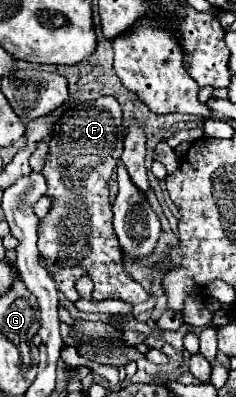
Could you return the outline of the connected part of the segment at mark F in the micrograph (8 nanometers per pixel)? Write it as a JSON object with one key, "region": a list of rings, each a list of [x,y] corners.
{"region":[[[105,96],[93,102],[77,104],[73,110],[67,110],[59,122],[53,126],[51,142],[49,142],[49,154],[43,168],[43,174],[47,178],[47,196],[55,200],[53,208],[45,218],[39,222],[39,254],[51,268],[51,276],[57,282],[59,290],[65,296],[79,298],[75,282],[81,276],[89,276],[95,284],[92,297],[97,300],[121,300],[131,302],[133,305],[145,302],[149,294],[143,290],[141,284],[137,284],[123,268],[121,262],[121,250],[119,242],[115,238],[113,226],[111,226],[111,204],[109,204],[109,188],[107,182],[123,154],[123,138],[125,138],[125,126],[121,118],[121,106],[113,96]]]}

